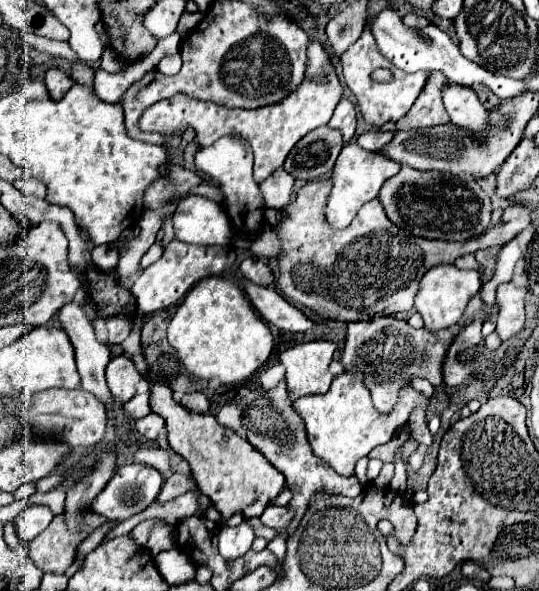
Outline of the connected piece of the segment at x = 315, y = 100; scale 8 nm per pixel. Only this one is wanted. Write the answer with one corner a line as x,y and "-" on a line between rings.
309,40
307,72
305,72
303,84
299,84
299,88
295,92
291,92
291,96
287,96
287,100
281,100
279,104
255,108
255,110
241,110
241,108
225,108
225,106
215,104
215,102
193,100
193,98
187,98
185,94
177,94
169,100
163,100
163,102
149,106
143,112
139,126
143,130
161,132
167,136
175,136
175,132
185,132
187,128
193,128
197,134
195,142
201,148
213,144
215,140
219,140
225,134
239,134
253,148
255,180
263,182
271,172
275,172
277,168
283,166
291,148
307,132
311,132
317,126
325,126
331,120
333,110
339,104
341,96
343,96
343,86
335,74
335,68
329,60
325,46
317,40

